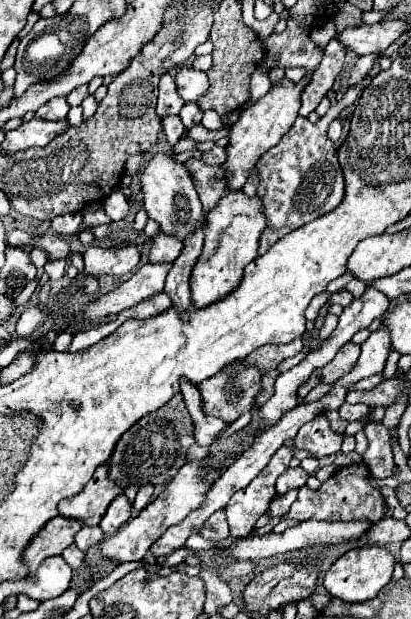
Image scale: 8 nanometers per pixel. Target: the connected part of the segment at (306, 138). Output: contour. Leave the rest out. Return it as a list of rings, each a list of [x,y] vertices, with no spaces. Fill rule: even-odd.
[[[371,74],[365,76],[357,86],[349,88],[337,106],[331,106],[329,112],[317,122],[311,124],[307,118],[297,116],[291,130],[283,136],[283,140],[271,148],[257,164],[261,172],[261,184],[257,194],[263,198],[263,208],[267,214],[267,228],[261,234],[259,254],[265,254],[269,246],[281,240],[285,234],[295,228],[333,212],[345,198],[345,180],[337,158],[337,148],[327,136],[327,128],[333,118],[337,118],[343,109],[355,103],[361,90],[371,82]]]

